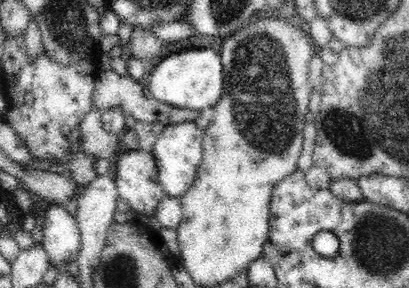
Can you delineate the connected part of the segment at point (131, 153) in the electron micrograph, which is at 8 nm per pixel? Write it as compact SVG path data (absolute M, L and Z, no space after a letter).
M139 148L119 152L116 158L112 172L120 199L143 217L153 215L158 202L166 195L158 181L153 153Z

